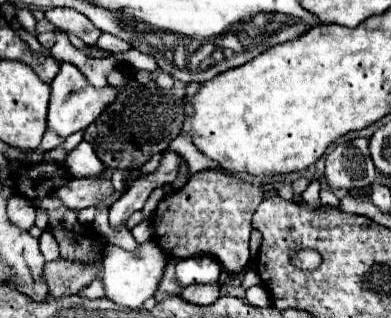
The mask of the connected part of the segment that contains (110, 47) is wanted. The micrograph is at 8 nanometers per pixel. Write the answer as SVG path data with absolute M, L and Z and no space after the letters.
M102 34L102 36L98 38L98 44L96 44L96 46L102 48L102 50L108 50L108 52L112 52L112 54L126 52L126 50L132 48L132 44L128 44L128 42L122 40L122 38L116 38L116 36L112 36L112 34Z

